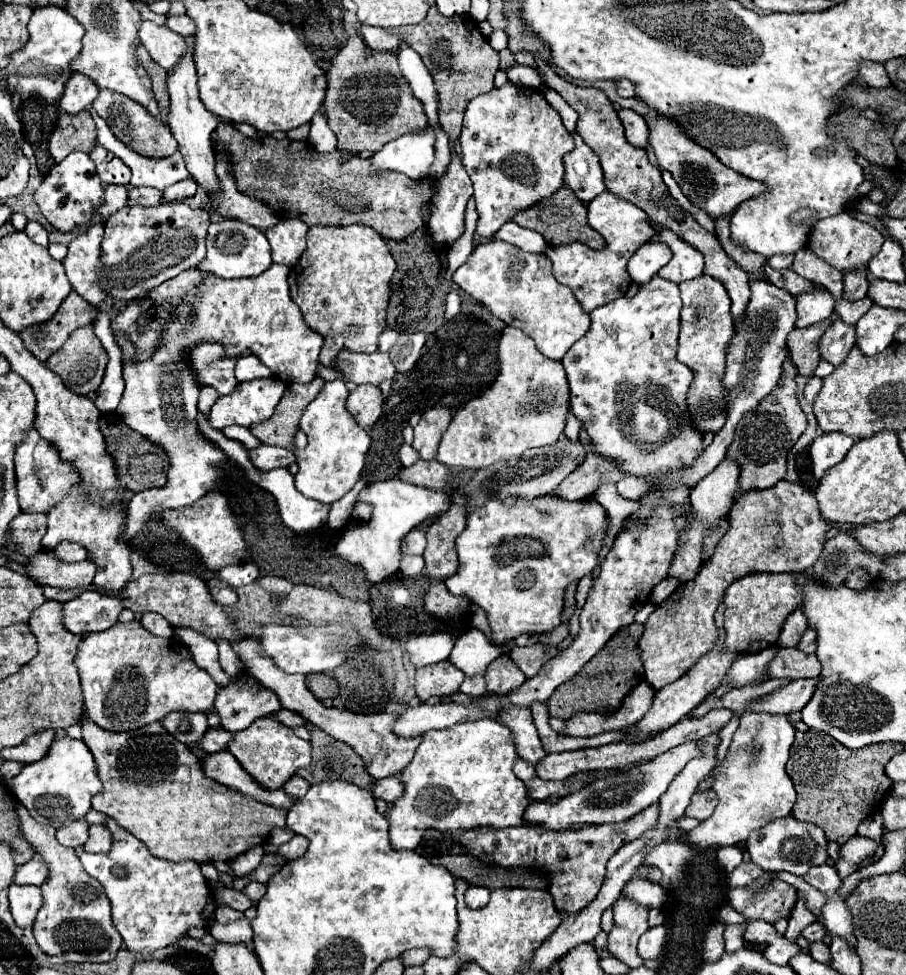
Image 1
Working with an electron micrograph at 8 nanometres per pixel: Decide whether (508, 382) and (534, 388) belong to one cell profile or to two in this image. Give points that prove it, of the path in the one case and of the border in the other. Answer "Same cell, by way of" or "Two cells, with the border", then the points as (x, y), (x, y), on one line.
Same cell, by way of (528, 397)

